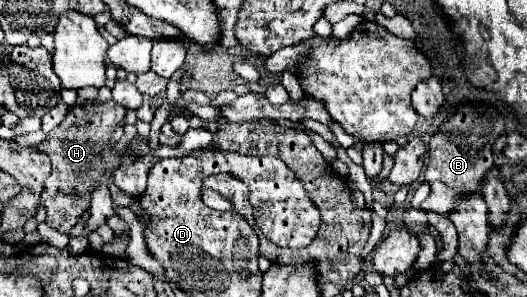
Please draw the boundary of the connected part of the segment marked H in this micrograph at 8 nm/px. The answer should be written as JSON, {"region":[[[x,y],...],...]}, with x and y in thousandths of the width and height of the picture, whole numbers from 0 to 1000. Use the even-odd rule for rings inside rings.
{"region":[[[214,337],[195,347],[192,354],[173,350],[173,343],[161,343],[157,357],[139,357],[127,384],[127,397],[108,424],[101,431],[93,451],[89,451],[89,471],[78,478],[70,498],[78,512],[89,512],[89,525],[97,532],[97,586],[93,599],[85,606],[85,640],[78,653],[78,680],[89,707],[89,754],[104,774],[112,774],[116,788],[131,788],[131,774],[146,754],[146,734],[154,727],[157,707],[169,700],[169,667],[173,667],[173,640],[176,626],[188,626],[188,620],[207,620],[207,606],[192,586],[192,579],[211,579],[211,552],[222,566],[226,559],[226,532],[218,525],[218,539],[211,545],[211,492],[207,478],[214,471],[214,444],[218,431],[233,428],[233,391],[239,387],[239,367],[224,354]]]}

